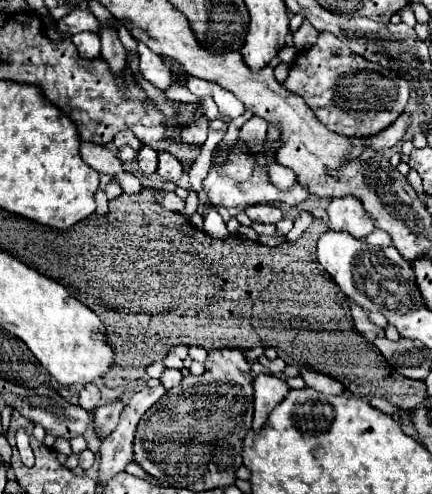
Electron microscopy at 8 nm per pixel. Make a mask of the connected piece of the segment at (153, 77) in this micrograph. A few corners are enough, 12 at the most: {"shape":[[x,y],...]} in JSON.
{"shape":[[138,42],[138,70],[160,90],[170,88],[170,68]]}

